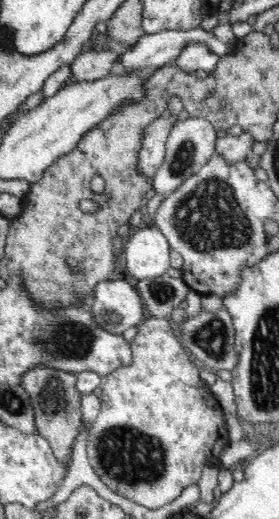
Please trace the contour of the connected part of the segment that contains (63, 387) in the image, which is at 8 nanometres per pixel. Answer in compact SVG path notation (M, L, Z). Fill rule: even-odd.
M35 366L27 374L23 374L23 382L21 382L35 408L37 432L49 442L49 446L53 446L53 452L59 462L67 462L67 454L73 452L81 428L83 394L77 390L77 382L79 378L75 372L65 372L49 366Z

